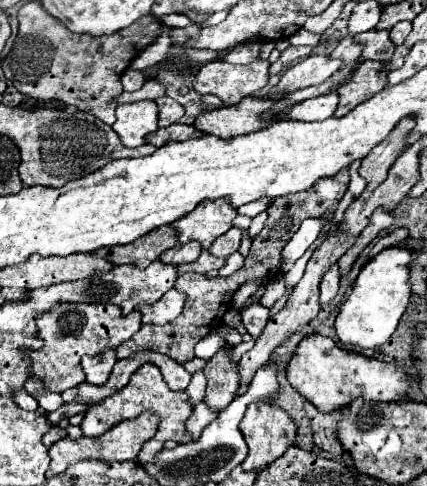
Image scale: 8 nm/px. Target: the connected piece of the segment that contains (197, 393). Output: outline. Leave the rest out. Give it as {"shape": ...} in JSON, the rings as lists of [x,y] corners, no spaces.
{"shape":[[[196,371],[196,373],[192,375],[192,381],[190,381],[188,389],[186,389],[186,393],[190,395],[192,405],[196,405],[198,401],[202,401],[202,397],[205,397],[205,391],[206,377],[204,377],[204,373],[202,373],[202,371]]]}

